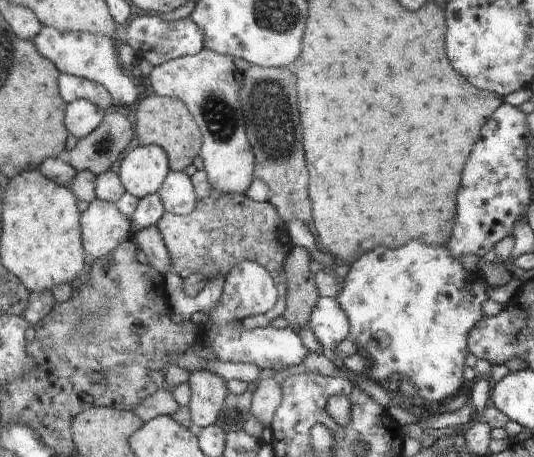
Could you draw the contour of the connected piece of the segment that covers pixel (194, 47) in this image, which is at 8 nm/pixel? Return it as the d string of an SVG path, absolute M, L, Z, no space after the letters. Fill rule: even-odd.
M137 16L123 30L124 41L135 50L137 61L141 59L151 62L155 67L163 65L171 59L194 55L205 48L203 31L191 17L175 21L165 21L159 16Z

